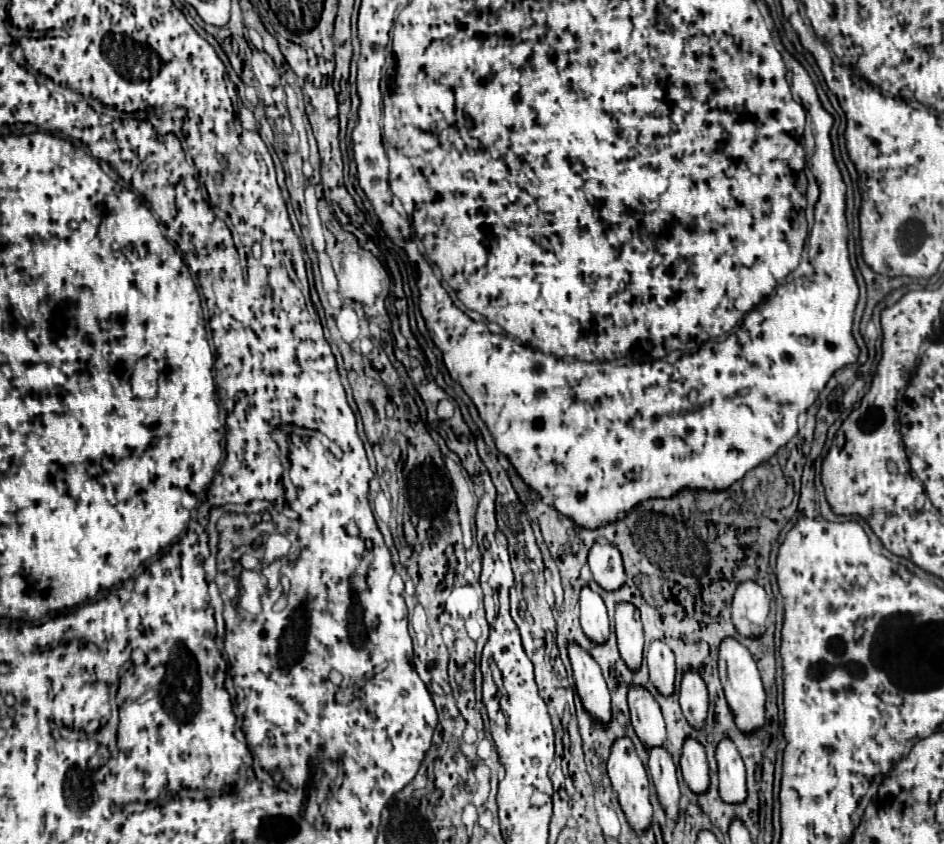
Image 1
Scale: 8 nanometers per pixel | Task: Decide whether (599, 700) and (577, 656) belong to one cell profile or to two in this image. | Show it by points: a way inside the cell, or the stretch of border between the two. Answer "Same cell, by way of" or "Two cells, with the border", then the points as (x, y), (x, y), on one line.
Same cell, by way of (597, 690), (581, 681)

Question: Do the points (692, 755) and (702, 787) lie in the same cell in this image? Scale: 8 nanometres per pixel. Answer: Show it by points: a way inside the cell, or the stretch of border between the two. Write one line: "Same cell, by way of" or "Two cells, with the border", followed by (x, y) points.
Same cell, by way of (695, 771)

